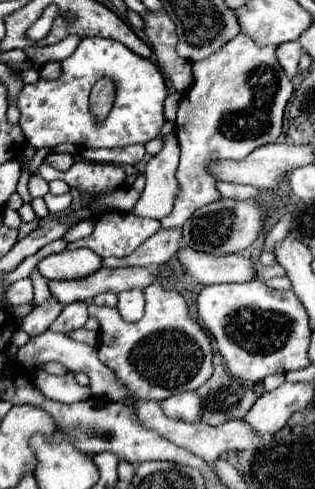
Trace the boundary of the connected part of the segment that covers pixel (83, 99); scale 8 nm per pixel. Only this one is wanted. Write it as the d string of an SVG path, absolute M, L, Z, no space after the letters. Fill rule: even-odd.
M85 37L75 53L61 61L63 73L57 81L39 79L33 85L25 85L19 93L17 107L21 111L21 129L27 143L33 147L57 147L61 143L73 143L81 149L87 147L127 147L109 143L147 143L155 139L165 123L163 101L167 97L167 83L161 69L145 59L137 57L125 45L103 39ZM109 77L115 83L115 103L107 119L97 125L89 113L89 91L95 81Z

